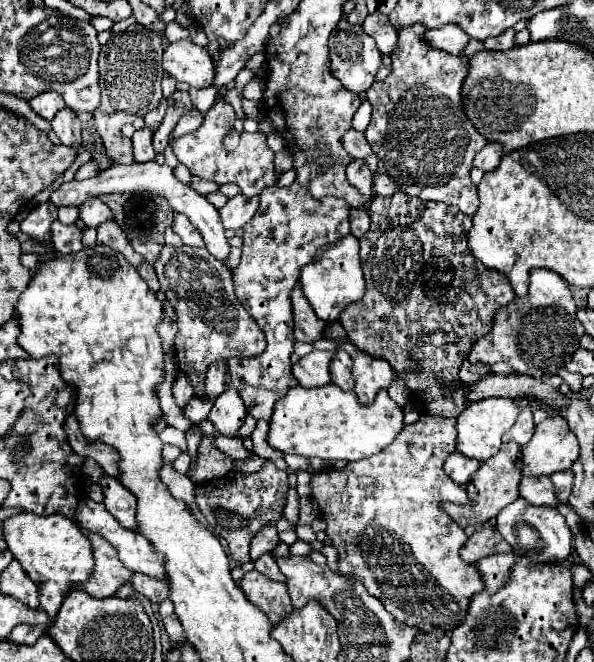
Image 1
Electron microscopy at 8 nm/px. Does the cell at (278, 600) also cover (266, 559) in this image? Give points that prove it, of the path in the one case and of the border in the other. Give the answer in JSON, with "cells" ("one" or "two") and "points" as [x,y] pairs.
{"cells":"two","points":[[255,569],[259,571],[259,573],[262,573],[264,576],[267,576],[269,579],[272,579],[273,581],[286,582]]}

